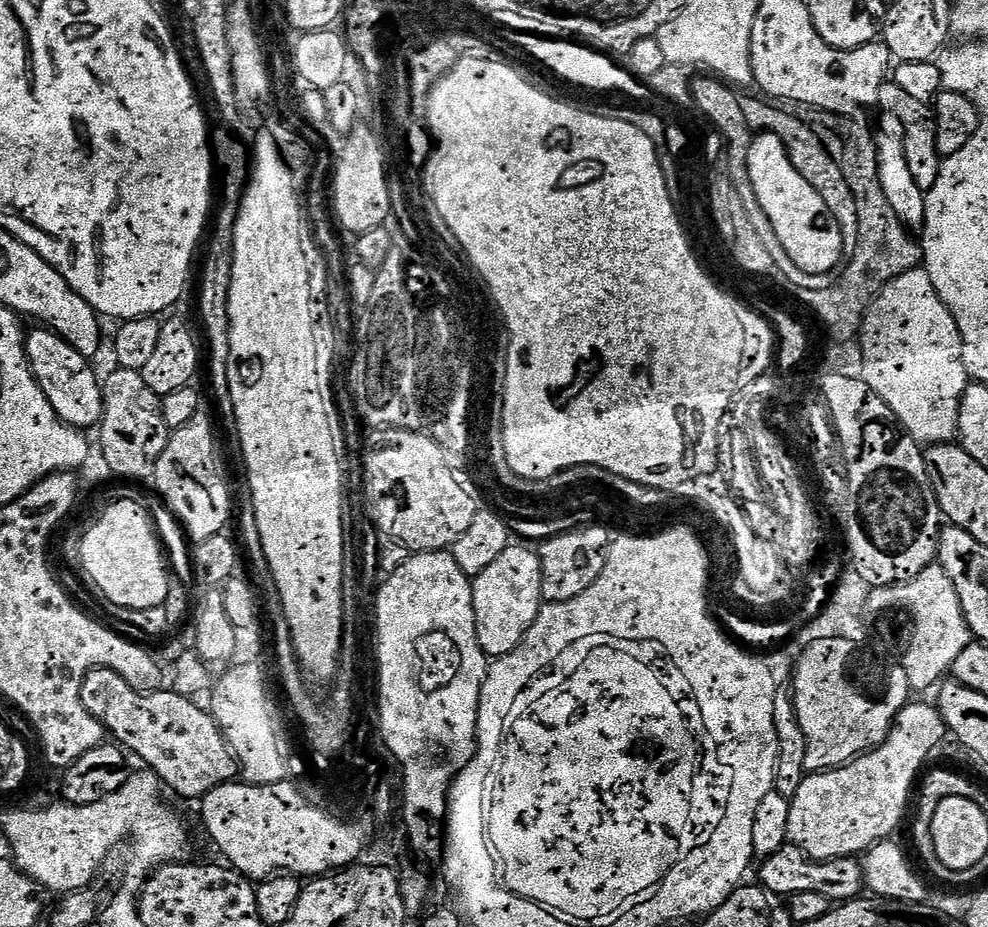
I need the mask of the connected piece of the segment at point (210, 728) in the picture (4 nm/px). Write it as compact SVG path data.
M95 668L82 682L82 706L86 706L88 713L117 745L123 746L133 757L136 755L146 767L153 768L178 795L196 802L210 790L233 783L238 776L238 761L211 711L204 709L203 712L195 699L180 696L173 690L164 691L136 692L114 670Z

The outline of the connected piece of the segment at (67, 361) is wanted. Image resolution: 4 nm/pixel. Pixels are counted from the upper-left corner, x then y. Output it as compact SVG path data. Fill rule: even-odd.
M36 326L24 338L24 352L36 384L46 394L46 402L54 406L54 414L63 424L81 430L95 429L104 416L104 385L101 377L91 368L89 357L78 354L70 342L44 326Z

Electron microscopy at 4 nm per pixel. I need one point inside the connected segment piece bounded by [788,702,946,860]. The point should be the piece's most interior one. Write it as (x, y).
(845, 811)

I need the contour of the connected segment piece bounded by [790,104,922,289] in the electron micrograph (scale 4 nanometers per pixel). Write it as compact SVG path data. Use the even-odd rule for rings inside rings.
M805 104L791 105L790 112L803 124L808 124L814 134L826 146L830 158L838 162L842 174L846 174L846 186L854 194L854 202L858 206L858 242L851 249L839 280L880 280L880 288L885 288L894 278L906 274L910 270L921 267L922 244L919 239L911 240L910 229L898 218L894 206L890 206L890 198L886 198L886 190L882 190L880 181L880 159L876 149L876 136L868 133L864 124L859 124L852 116L839 116L837 112L827 112L821 108L811 108Z

